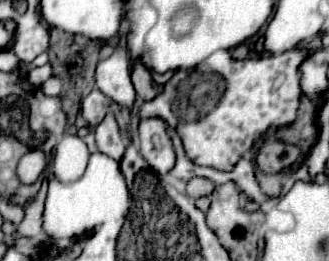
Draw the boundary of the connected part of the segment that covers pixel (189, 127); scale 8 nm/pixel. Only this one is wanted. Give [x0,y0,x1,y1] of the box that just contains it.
[137,41,313,171]

